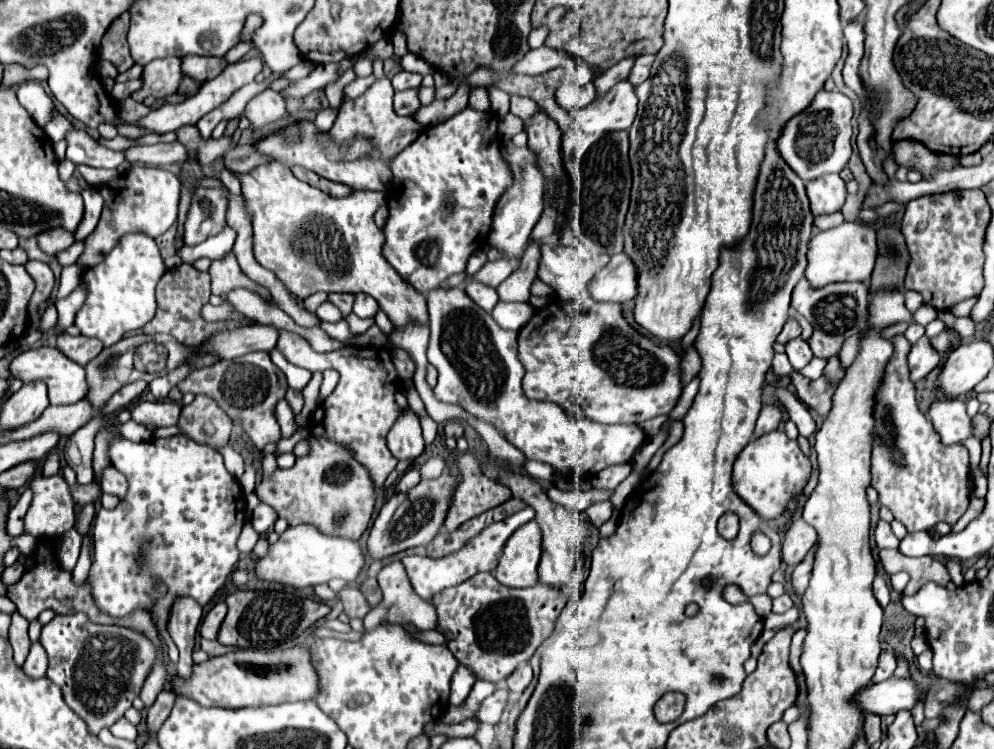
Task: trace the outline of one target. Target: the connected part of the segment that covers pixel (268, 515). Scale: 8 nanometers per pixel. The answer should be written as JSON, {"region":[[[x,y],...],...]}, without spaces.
{"region":[[[258,504],[252,512],[252,526],[258,534],[262,534],[276,522],[276,518],[276,512],[268,504]]]}

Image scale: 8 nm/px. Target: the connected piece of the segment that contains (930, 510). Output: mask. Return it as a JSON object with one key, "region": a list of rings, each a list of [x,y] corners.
{"region":[[[904,336],[892,338],[894,354],[884,370],[884,378],[880,388],[876,390],[874,400],[874,432],[872,432],[872,488],[878,492],[878,502],[890,508],[896,520],[900,520],[908,532],[930,530],[938,522],[954,524],[968,508],[968,476],[970,476],[970,456],[968,450],[960,444],[942,446],[938,434],[934,432],[930,420],[916,406],[916,390],[908,378],[906,356],[910,352],[910,342]]]}

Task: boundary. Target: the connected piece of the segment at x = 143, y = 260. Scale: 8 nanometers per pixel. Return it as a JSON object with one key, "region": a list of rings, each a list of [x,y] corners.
{"region":[[[144,232],[126,234],[104,262],[86,270],[86,302],[76,314],[74,326],[90,338],[98,338],[104,348],[118,342],[126,332],[144,328],[156,316],[156,286],[166,266],[154,238]]]}

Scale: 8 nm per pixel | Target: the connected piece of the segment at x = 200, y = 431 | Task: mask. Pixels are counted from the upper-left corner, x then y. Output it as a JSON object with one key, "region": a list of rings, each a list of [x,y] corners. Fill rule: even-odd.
{"region":[[[198,394],[190,406],[182,408],[178,428],[198,444],[220,448],[230,440],[232,420],[222,408],[218,408],[214,400],[204,394]],[[208,426],[212,428],[212,434],[208,432]]]}

